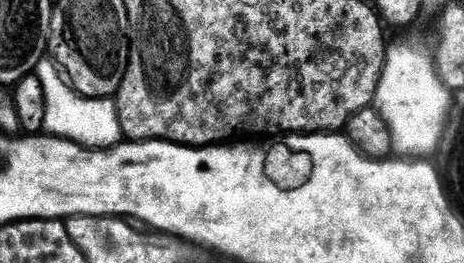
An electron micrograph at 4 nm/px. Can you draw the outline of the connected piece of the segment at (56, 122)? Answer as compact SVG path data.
M39 61L36 73L44 88L45 133L47 135L55 138L67 138L69 142L77 142L79 146L87 148L109 148L119 145L123 141L124 135L118 119L118 107L111 99L86 98L84 95L76 93L53 61Z

